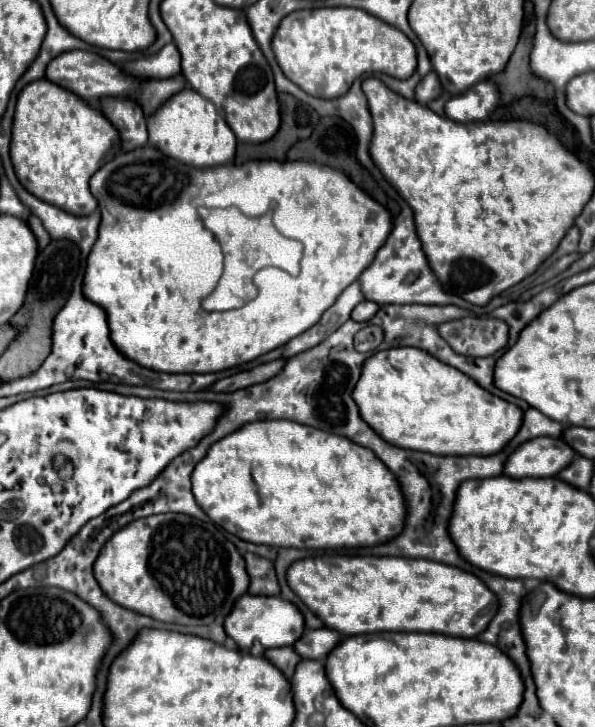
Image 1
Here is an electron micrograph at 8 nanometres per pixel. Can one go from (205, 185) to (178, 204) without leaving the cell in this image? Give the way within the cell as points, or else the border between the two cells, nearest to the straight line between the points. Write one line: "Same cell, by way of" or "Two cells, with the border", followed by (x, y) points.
Same cell, by way of (196, 196), (181, 201)

